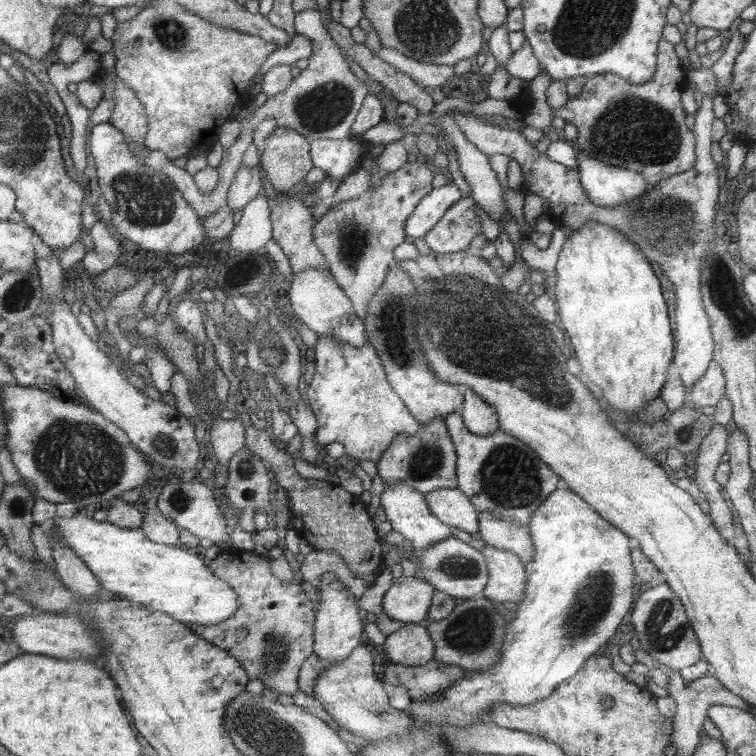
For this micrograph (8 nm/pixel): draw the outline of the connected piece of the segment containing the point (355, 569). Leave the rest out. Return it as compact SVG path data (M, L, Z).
M240 411L239 420L244 424L244 446L249 451L260 455L261 461L269 466L274 482L287 494L290 528L298 538L305 540L313 549L328 550L339 554L343 564L351 571L355 578L365 580L365 590L371 589L375 580L375 570L381 562L381 548L379 538L375 534L373 522L365 512L365 506L345 491L340 485L323 480L308 480L302 478L295 470L296 456L280 452L273 446L264 430L255 429L249 421L248 415Z

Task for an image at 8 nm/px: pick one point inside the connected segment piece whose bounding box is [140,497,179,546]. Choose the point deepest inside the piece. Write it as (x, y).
(158, 529)

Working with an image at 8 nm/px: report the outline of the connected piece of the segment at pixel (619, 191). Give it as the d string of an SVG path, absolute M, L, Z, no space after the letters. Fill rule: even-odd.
M587 153L577 154L576 164L580 185L597 206L612 207L630 203L647 189L647 181L643 175L612 167Z

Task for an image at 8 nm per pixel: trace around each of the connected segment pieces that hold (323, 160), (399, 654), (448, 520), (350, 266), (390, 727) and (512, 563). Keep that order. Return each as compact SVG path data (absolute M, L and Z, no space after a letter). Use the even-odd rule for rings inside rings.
M351 132L342 139L318 138L310 141L312 166L320 168L327 178L337 182L369 162L366 158L371 144Z
M405 624L385 636L381 646L391 664L423 666L435 658L435 644L422 624Z
M457 488L436 489L424 496L429 510L445 526L465 533L479 530L479 511Z
M406 162L393 173L384 174L374 188L369 186L363 195L331 206L316 220L315 244L328 264L328 272L350 299L352 309L362 322L368 302L388 276L389 263L394 260L393 248L403 242L405 219L420 198L430 191L431 172L425 168L425 163Z
M356 646L344 661L332 662L324 668L315 681L313 698L321 703L340 728L355 737L381 742L395 735L405 735L414 720L409 711L399 711L390 704L387 694L383 692L383 684L377 680L371 666L371 654L365 648Z
M484 545L480 552L488 567L488 584L483 596L497 603L521 603L528 582L525 564L509 550Z

